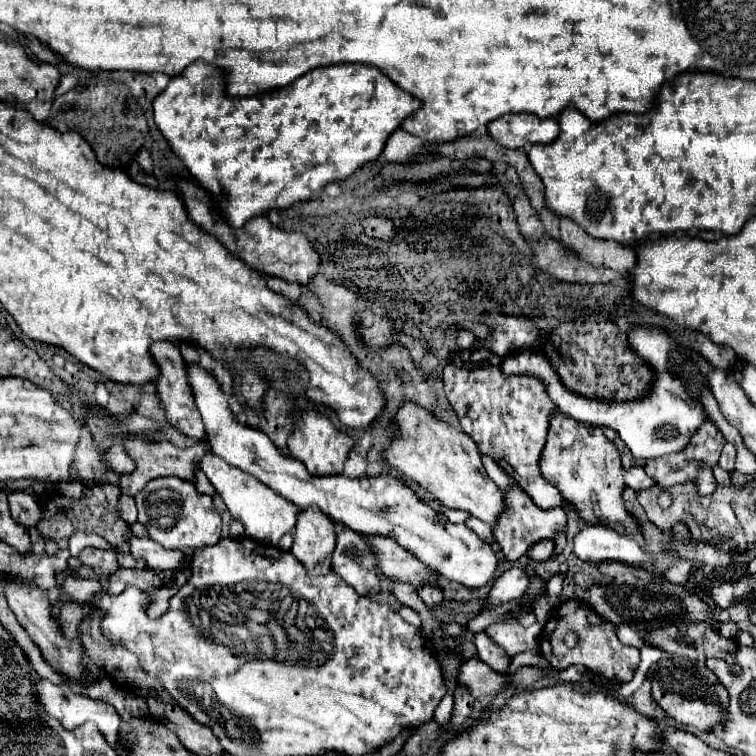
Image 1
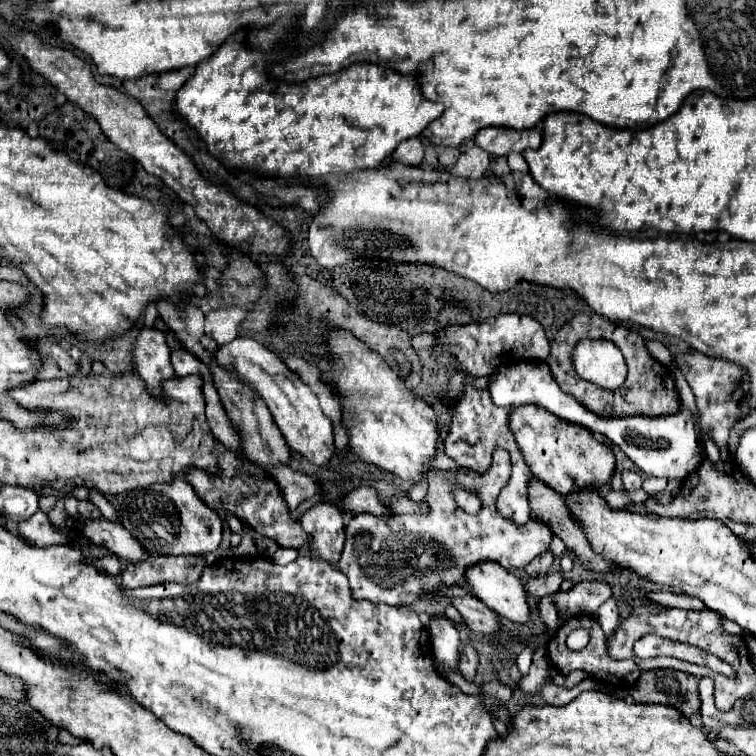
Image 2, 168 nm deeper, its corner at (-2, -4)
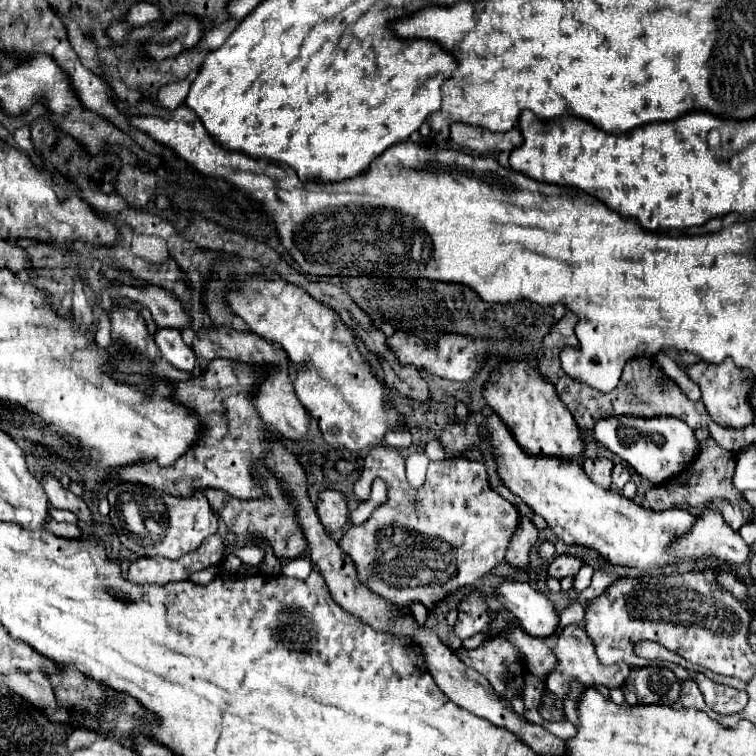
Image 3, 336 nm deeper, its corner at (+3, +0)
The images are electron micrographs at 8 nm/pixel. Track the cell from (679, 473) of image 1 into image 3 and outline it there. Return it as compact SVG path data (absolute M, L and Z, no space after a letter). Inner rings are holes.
M723 360L721 364L709 364L709 362L697 362L687 368L687 374L693 382L699 384L701 388L701 400L705 402L705 408L709 416L721 424L721 426L731 426L731 428L745 428L753 424L755 412L749 404L749 394L755 386L755 376L749 370L737 368L733 360Z

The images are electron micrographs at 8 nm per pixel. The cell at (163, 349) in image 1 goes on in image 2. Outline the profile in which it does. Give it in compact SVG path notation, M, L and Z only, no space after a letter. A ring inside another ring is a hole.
M142 328L136 338L134 348L134 370L146 382L146 388L162 398L162 384L168 378L174 378L174 368L170 362L170 346L164 332L156 328Z

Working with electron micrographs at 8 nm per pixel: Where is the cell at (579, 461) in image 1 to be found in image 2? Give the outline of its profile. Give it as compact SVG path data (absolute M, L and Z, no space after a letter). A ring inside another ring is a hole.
M538 406L514 408L510 414L510 428L532 474L554 492L564 496L568 492L582 492L610 484L616 470L614 452L604 442L598 442L588 428L570 424Z

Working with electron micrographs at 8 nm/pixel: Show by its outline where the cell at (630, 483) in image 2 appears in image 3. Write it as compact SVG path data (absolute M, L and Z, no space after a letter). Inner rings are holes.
M615 464L615 468L613 468L613 486L615 486L617 490L621 490L629 480L631 480L629 470L627 470L623 464Z

